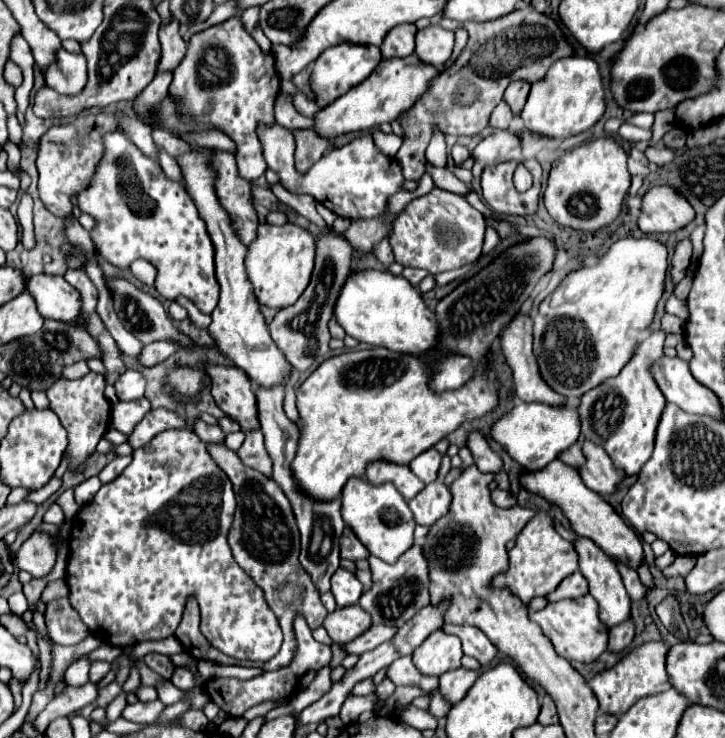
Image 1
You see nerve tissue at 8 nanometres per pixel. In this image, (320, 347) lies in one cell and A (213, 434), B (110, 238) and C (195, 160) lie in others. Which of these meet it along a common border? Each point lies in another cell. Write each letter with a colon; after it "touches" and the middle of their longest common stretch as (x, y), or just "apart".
A: apart
B: apart
C: touches (278, 347)

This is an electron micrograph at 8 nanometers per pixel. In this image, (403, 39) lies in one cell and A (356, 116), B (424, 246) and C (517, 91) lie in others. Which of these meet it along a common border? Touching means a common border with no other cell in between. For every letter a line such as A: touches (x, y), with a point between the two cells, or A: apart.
A: touches (398, 56)
B: apart
C: apart

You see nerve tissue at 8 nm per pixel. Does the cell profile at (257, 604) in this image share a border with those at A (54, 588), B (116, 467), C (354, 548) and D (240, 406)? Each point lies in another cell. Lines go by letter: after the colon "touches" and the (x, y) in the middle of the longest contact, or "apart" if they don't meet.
A: touches (67, 586)
B: touches (121, 473)
C: apart
D: apart

